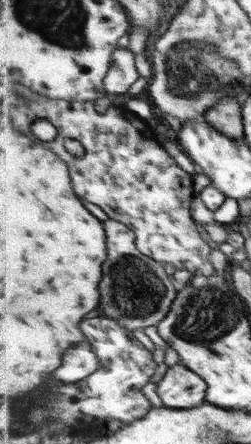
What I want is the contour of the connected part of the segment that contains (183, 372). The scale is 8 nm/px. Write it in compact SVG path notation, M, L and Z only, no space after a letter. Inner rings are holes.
M179 363L168 369L156 387L163 406L178 409L195 408L205 403L207 391L207 382Z

